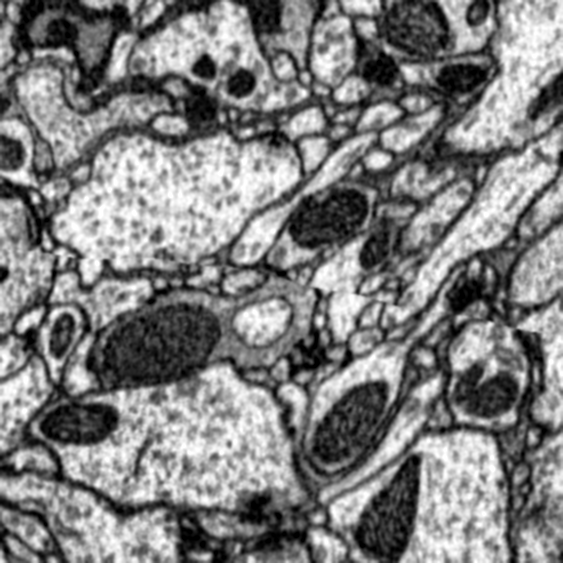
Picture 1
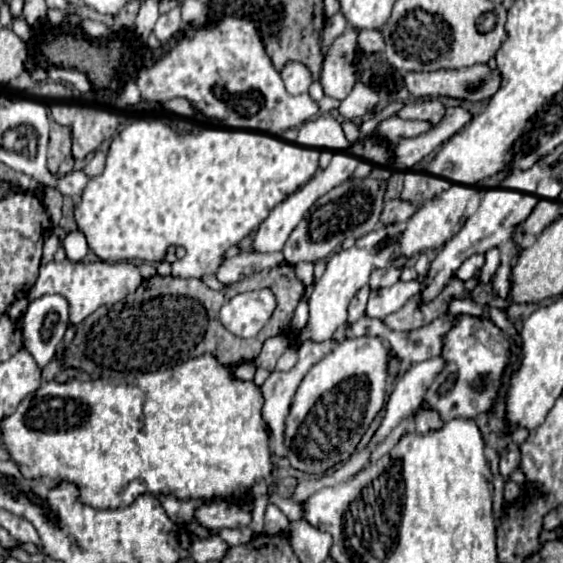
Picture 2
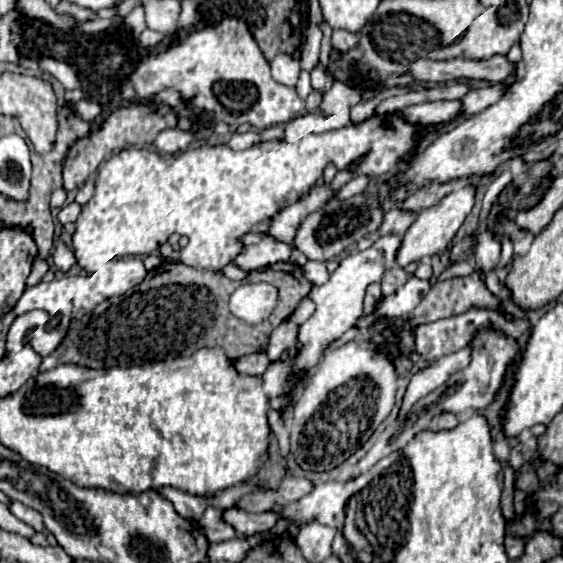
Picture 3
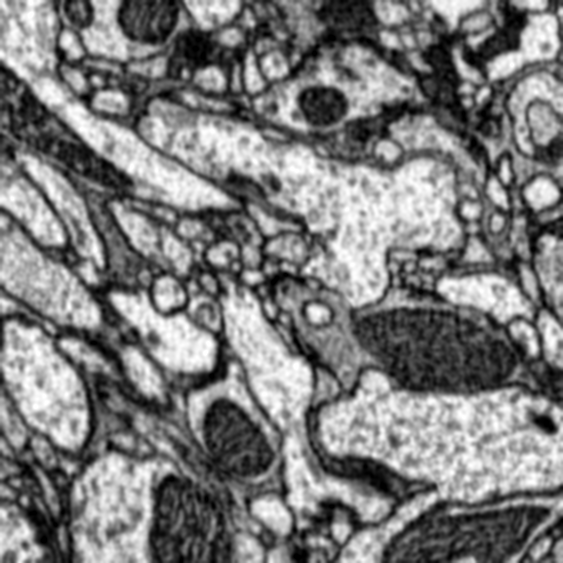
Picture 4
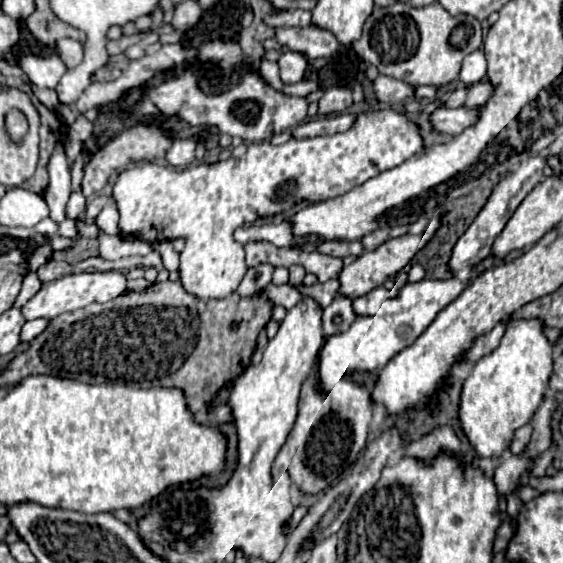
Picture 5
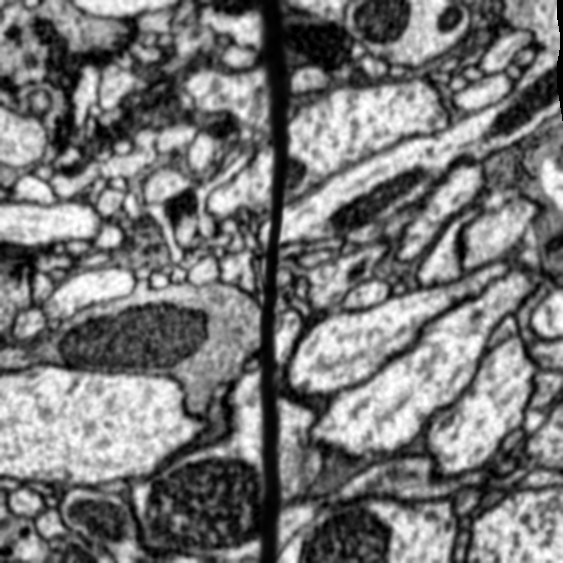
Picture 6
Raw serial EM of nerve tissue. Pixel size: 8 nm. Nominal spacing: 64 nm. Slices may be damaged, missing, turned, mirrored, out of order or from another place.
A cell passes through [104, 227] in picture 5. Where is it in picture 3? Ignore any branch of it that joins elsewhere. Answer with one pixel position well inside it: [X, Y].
[69, 214]

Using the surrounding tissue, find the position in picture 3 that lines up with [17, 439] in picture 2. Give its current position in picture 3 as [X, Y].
[20, 426]

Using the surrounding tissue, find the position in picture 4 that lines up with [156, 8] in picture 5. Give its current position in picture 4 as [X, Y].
[406, 0]

